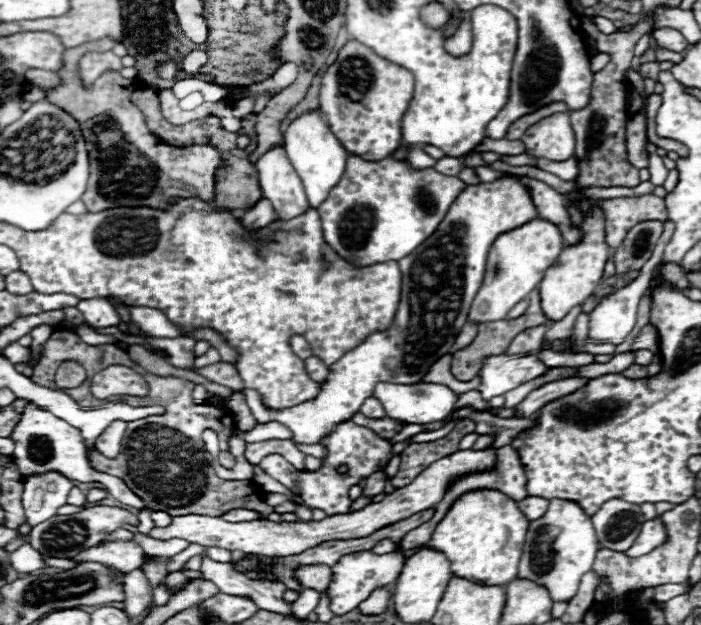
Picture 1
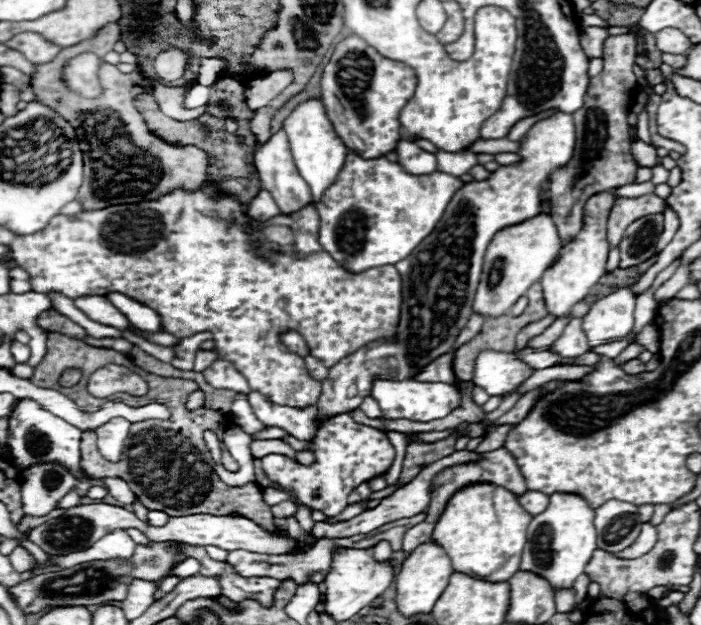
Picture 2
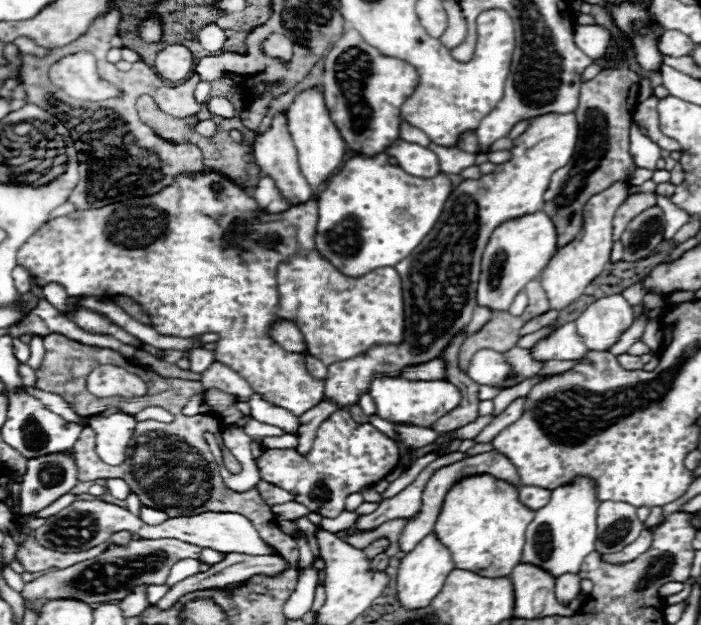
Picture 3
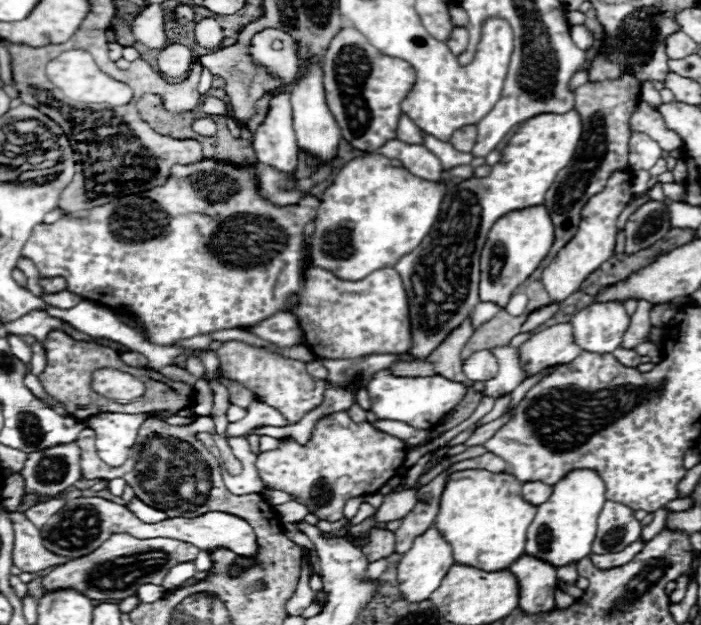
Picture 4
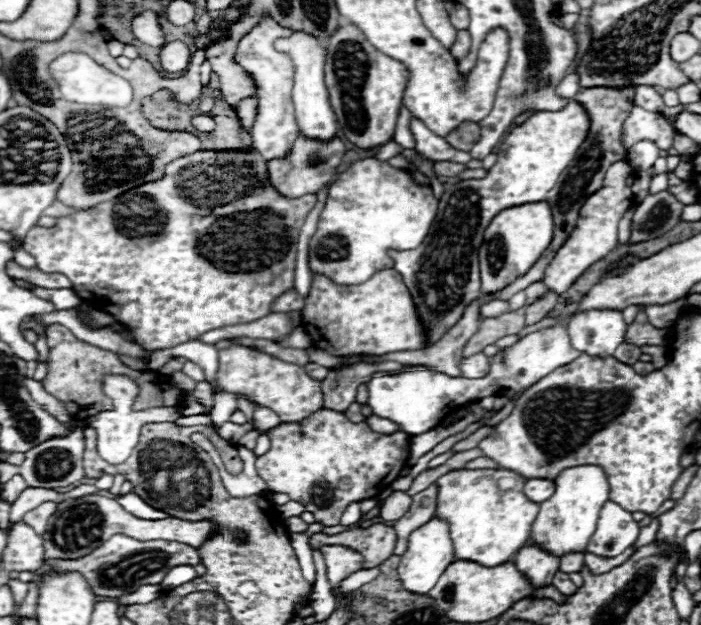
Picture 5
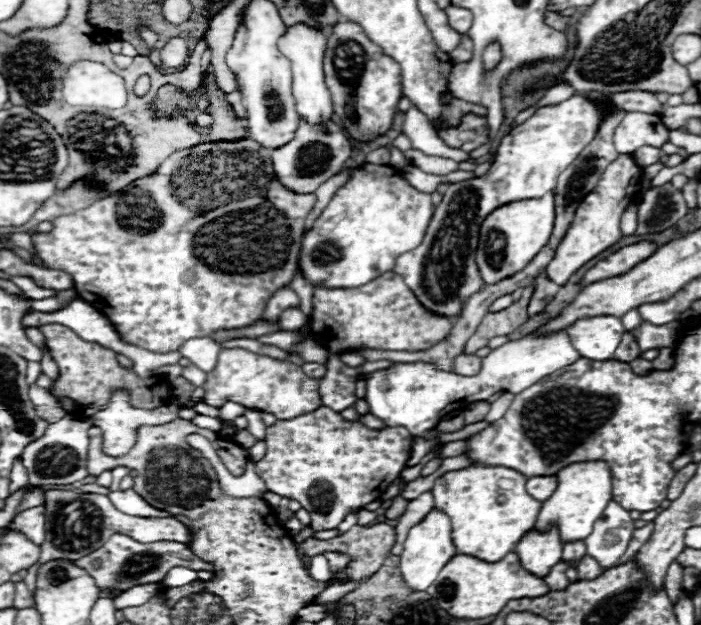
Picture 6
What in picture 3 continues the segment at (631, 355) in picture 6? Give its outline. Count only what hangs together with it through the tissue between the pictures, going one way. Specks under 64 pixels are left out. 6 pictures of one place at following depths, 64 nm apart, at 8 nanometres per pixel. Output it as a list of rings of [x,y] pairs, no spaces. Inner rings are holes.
[[[620,354],[620,356],[618,356],[618,362],[620,362],[620,366],[626,368],[626,370],[642,370],[642,368],[644,368],[644,362],[640,360],[640,356]]]

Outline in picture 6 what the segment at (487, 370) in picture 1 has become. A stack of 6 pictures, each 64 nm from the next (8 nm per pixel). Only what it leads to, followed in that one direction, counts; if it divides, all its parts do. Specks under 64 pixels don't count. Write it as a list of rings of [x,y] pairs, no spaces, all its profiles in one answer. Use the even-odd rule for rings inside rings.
[[[460,354],[454,364],[454,372],[462,374],[462,376],[476,376],[476,372],[480,372],[480,368],[482,368],[482,358],[466,356],[466,354]]]

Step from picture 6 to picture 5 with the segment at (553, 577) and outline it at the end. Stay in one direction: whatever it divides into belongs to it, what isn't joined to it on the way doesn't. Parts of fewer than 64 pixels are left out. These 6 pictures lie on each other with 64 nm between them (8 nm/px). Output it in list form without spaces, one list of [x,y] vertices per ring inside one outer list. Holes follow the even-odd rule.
[[[556,572],[556,576],[554,576],[554,580],[552,580],[552,584],[562,592],[562,594],[566,594],[566,596],[570,596],[570,594],[576,594],[576,586],[572,584],[572,580],[564,574],[564,572]]]

